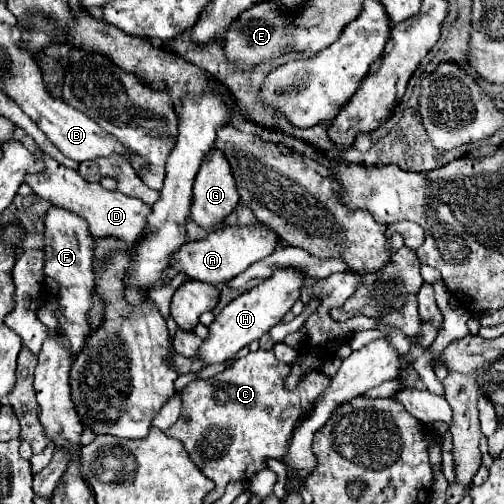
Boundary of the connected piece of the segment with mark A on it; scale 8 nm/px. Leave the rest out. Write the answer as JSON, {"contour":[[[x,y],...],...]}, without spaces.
{"contour":[[[226,225],[222,229],[212,231],[204,239],[186,241],[176,251],[176,255],[172,255],[170,265],[178,273],[184,273],[190,279],[212,283],[212,285],[222,285],[222,283],[232,281],[236,275],[240,275],[252,263],[270,255],[276,249],[276,245],[278,245],[278,235],[264,225],[258,225],[258,227],[230,227],[230,225]]]}

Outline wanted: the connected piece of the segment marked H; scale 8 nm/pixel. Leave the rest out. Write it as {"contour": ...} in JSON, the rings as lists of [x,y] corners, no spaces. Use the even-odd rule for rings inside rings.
{"contour":[[[278,269],[278,271],[274,271],[274,275],[270,279],[266,279],[264,283],[260,283],[256,287],[252,287],[250,291],[242,293],[240,297],[230,301],[216,315],[216,319],[208,327],[210,335],[200,345],[200,349],[196,353],[196,359],[202,361],[208,367],[208,365],[216,365],[216,363],[222,363],[226,359],[236,357],[236,353],[242,347],[246,347],[252,341],[260,339],[264,333],[270,331],[270,327],[280,323],[280,319],[292,309],[294,301],[298,299],[300,289],[302,289],[302,273],[300,271],[296,271],[296,269]]]}

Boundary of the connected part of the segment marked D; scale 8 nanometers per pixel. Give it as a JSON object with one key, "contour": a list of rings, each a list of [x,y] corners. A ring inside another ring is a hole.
{"contour":[[[44,155],[44,163],[46,167],[40,175],[28,175],[26,179],[26,183],[38,197],[56,203],[58,207],[68,207],[68,211],[76,211],[76,215],[82,215],[88,221],[94,237],[114,237],[128,243],[130,247],[134,247],[144,237],[148,227],[146,219],[152,213],[152,209],[144,201],[120,191],[108,191],[100,183],[90,183],[82,179],[78,171],[56,163],[56,159],[52,159],[50,155]]]}

